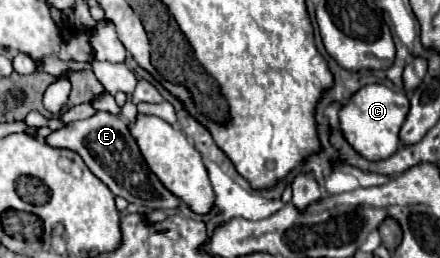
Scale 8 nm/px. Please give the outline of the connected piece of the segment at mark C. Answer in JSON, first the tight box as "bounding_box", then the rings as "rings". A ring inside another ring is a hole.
{"bounding_box":[338,84,410,160],"rings":[[[384,84],[364,86],[356,94],[352,94],[350,100],[342,104],[338,112],[342,136],[366,160],[390,158],[400,148],[398,132],[408,114],[408,108],[410,108],[410,102],[404,92],[394,92]]]}

